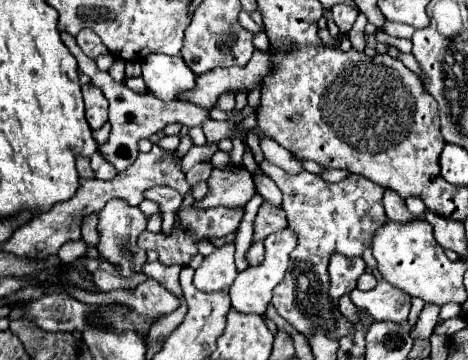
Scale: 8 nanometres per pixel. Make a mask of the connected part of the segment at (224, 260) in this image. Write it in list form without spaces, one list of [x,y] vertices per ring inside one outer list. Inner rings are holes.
[[[226,244],[204,258],[202,266],[194,272],[192,284],[202,292],[226,290],[230,288],[236,274],[238,270],[234,266],[234,244]]]

